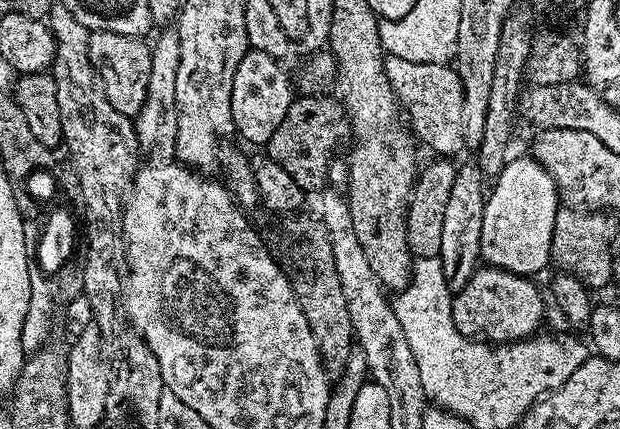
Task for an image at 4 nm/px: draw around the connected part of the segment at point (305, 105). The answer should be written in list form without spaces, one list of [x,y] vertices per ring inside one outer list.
[[[302,95],[290,102],[288,115],[272,131],[272,139],[264,146],[265,156],[271,157],[303,191],[318,191],[327,184],[326,168],[330,166],[334,144],[338,141],[338,120],[343,120],[344,109],[330,95]]]

